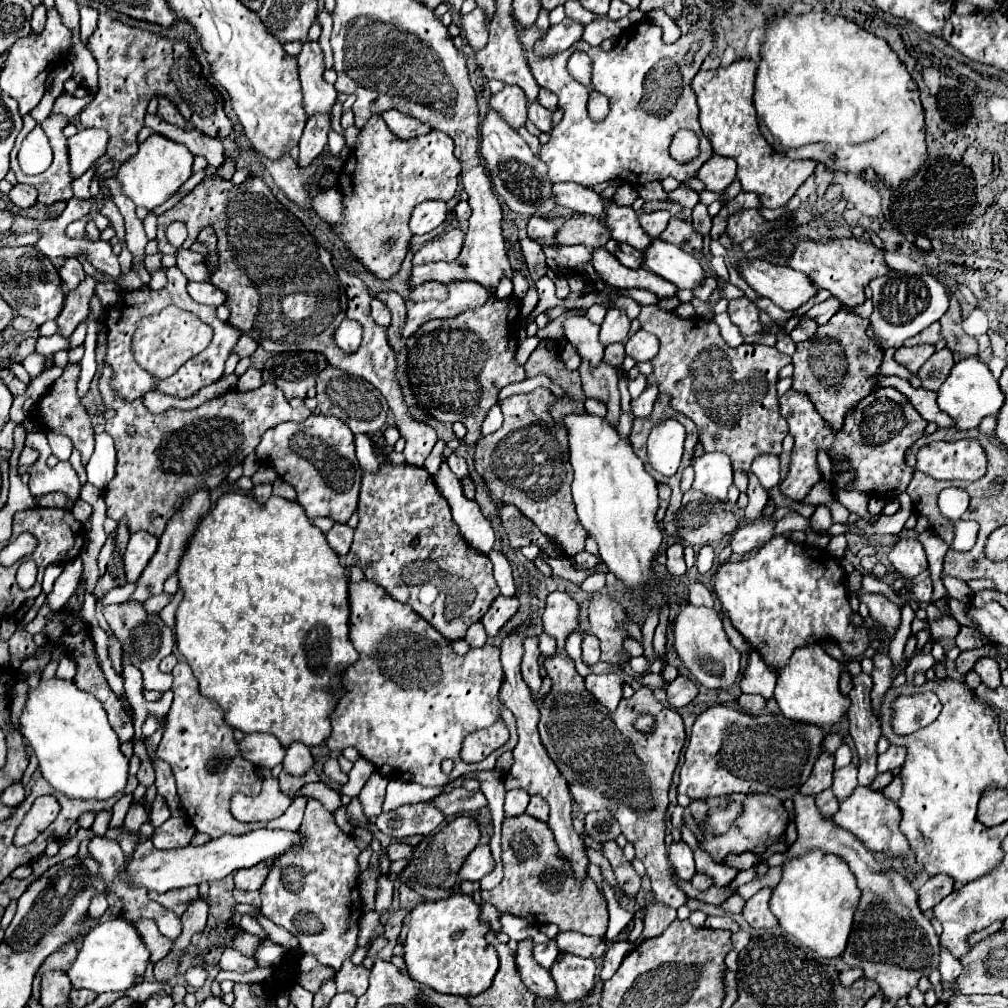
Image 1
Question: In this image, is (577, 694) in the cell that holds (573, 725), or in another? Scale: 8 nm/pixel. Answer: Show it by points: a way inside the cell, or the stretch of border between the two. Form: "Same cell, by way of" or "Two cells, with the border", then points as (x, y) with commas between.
Same cell, by way of (576, 710)

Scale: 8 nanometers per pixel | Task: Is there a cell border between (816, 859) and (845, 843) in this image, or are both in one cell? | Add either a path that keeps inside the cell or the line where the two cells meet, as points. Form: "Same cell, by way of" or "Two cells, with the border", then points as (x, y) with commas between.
Two cells, with the border (781, 866), (788, 858), (804, 855), (813, 849), (820, 849), (843, 858), (848, 863), (852, 874), (854, 874), (857, 887), (861, 892), (851, 931)

